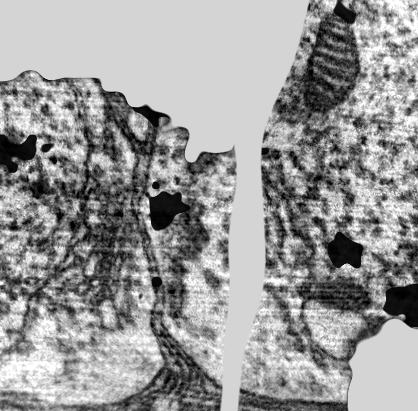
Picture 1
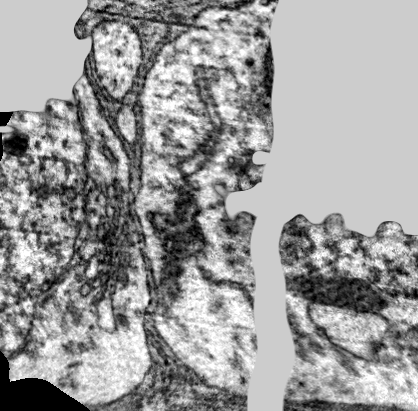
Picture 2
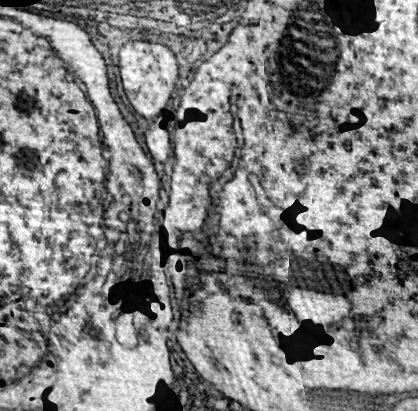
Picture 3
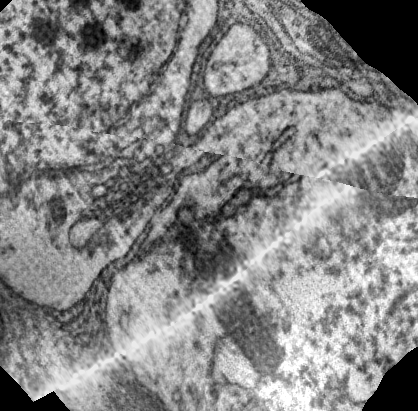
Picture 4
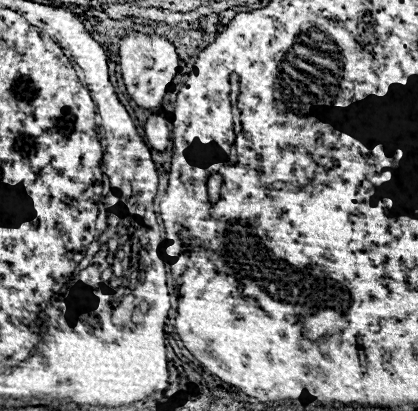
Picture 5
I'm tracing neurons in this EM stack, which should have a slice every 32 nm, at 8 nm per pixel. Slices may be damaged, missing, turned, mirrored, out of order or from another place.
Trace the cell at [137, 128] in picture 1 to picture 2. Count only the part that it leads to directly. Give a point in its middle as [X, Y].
[126, 122]

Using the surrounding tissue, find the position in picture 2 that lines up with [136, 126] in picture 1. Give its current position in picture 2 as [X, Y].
[124, 126]

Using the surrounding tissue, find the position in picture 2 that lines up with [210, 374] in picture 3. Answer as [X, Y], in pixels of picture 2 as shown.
[188, 358]

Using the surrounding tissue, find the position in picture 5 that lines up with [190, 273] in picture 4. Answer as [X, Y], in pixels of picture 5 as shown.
[227, 270]

